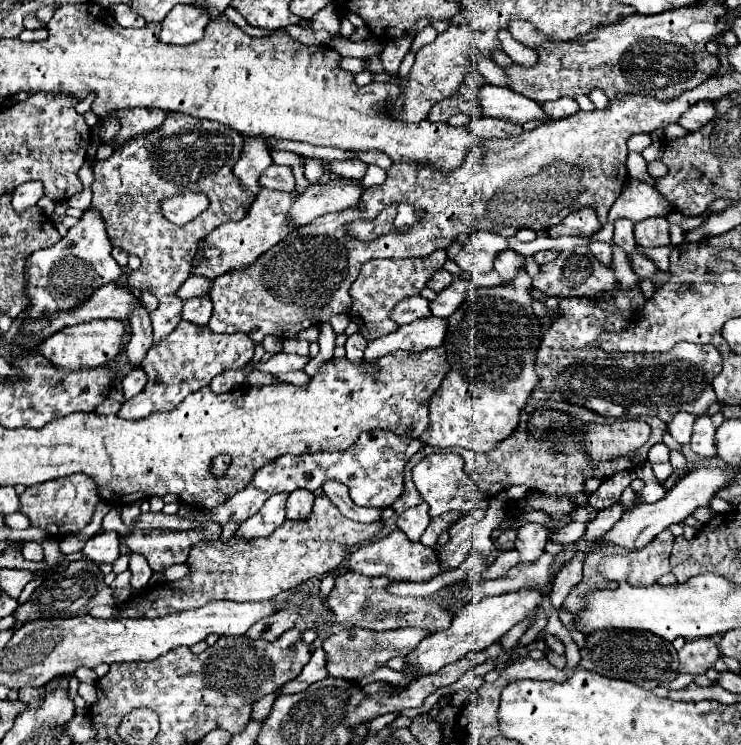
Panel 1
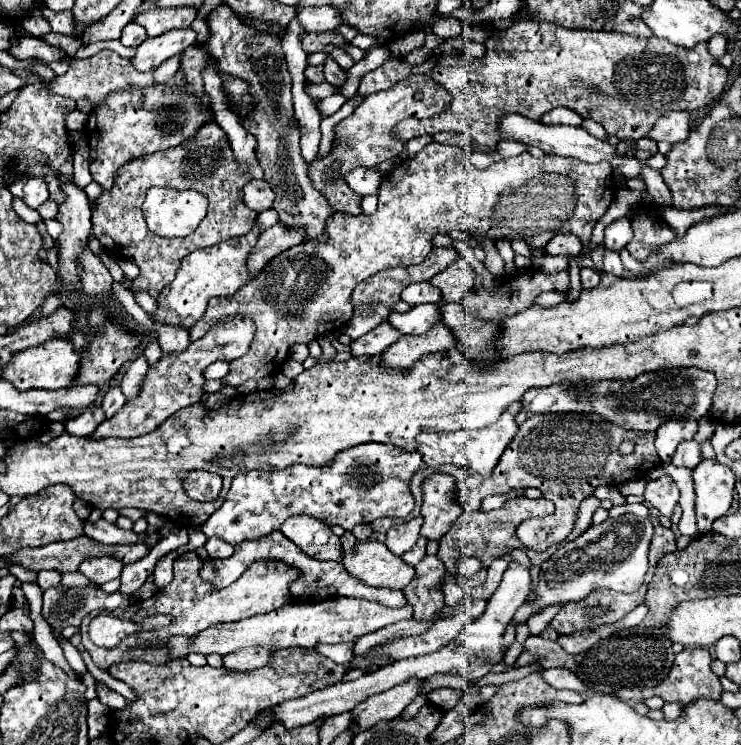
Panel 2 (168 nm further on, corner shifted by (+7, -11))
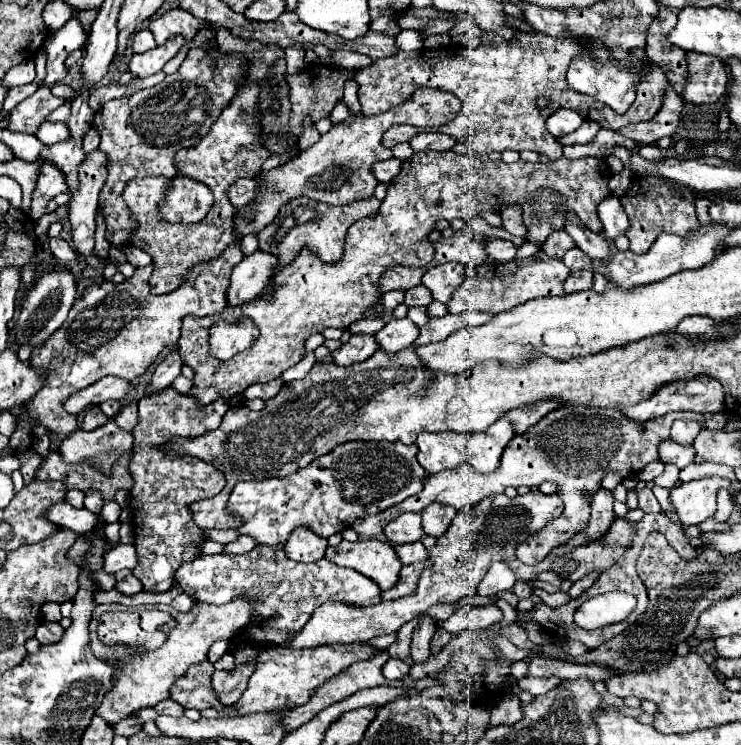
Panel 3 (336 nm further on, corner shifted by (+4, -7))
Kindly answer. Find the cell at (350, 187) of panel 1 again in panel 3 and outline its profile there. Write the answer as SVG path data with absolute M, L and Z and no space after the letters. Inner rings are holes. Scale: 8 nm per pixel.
M253 252L245 256L231 274L231 286L227 292L229 306L237 306L257 298L267 286L275 272L277 256L269 252Z

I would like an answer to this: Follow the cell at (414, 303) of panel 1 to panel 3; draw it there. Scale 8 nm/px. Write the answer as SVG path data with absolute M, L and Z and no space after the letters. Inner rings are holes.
M353 334L347 344L343 344L339 350L333 352L333 358L335 364L339 366L351 366L355 362L367 360L377 348L379 344L375 344L373 334Z

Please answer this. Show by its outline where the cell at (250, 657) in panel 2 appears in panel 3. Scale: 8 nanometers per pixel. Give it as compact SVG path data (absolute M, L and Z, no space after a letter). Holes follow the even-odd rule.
M257 658L247 660L243 664L235 664L233 670L215 670L211 684L217 692L217 698L223 704L237 702L239 696L243 694L243 690L247 688L247 680L249 680L251 672L255 672L255 668L257 668Z

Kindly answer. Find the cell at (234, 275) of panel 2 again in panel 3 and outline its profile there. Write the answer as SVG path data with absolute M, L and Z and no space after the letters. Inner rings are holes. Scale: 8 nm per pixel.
M235 242L215 260L209 260L209 264L197 264L191 272L187 272L187 284L181 284L175 292L165 296L153 296L149 292L151 264L137 268L135 276L121 284L107 282L103 278L81 278L77 282L77 298L67 320L51 334L43 348L35 348L31 354L31 364L41 370L49 370L49 376L39 394L27 402L27 412L23 414L25 420L17 424L17 430L11 436L11 450L15 452L19 444L33 442L29 422L43 424L51 430L55 428L59 434L69 436L77 428L77 418L61 408L69 394L83 390L109 374L125 380L141 376L163 348L177 344L181 322L187 314L207 316L221 312L227 306L231 270L241 262L241 258L243 252L239 242Z

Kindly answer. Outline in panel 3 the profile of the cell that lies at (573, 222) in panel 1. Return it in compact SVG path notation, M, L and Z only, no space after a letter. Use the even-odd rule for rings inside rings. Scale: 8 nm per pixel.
M557 230L557 232L553 232L553 234L545 240L545 244L543 244L541 248L543 248L543 252L545 252L547 256L561 260L563 254L565 254L567 250L571 250L573 246L577 246L575 240L573 240L565 230Z

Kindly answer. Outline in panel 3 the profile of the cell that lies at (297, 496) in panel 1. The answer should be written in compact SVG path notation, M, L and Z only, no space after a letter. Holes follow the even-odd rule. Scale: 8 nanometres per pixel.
M295 528L295 532L291 532L285 544L287 556L299 562L321 560L325 556L325 548L327 540L323 540L323 536L315 536L311 528Z

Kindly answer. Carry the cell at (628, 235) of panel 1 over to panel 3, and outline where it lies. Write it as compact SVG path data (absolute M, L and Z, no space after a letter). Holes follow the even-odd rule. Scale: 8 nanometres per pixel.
M609 196L599 204L599 218L603 222L603 234L609 240L623 236L629 228L629 218L617 196Z

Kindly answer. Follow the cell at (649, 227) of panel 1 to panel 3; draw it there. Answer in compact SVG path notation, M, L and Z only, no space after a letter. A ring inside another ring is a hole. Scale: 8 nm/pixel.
M637 176L631 184L631 188L621 196L621 204L629 216L629 230L627 238L631 242L631 252L635 254L645 254L655 238L661 232L685 236L689 230L695 230L699 226L695 218L695 206L693 206L693 196L689 190L675 190L671 188L665 178L661 176Z

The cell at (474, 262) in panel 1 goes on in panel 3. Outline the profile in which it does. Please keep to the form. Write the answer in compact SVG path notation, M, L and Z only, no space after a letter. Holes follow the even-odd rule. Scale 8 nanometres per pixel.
M449 262L435 268L429 268L423 276L423 284L431 290L433 298L439 302L451 300L451 294L459 288L465 278L465 264Z

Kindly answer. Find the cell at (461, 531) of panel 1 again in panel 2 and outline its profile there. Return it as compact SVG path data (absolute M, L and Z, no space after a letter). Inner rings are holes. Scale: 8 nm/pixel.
M424 556L416 564L412 582L402 590L406 600L414 606L414 618L422 622L436 620L444 608L442 590L436 586L444 578L444 564L436 556Z

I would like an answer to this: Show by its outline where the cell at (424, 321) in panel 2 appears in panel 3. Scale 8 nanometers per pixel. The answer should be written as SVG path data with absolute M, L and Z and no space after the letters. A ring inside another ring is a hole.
M391 318L377 334L375 340L383 350L395 354L401 348L407 348L419 336L419 326L409 318Z

